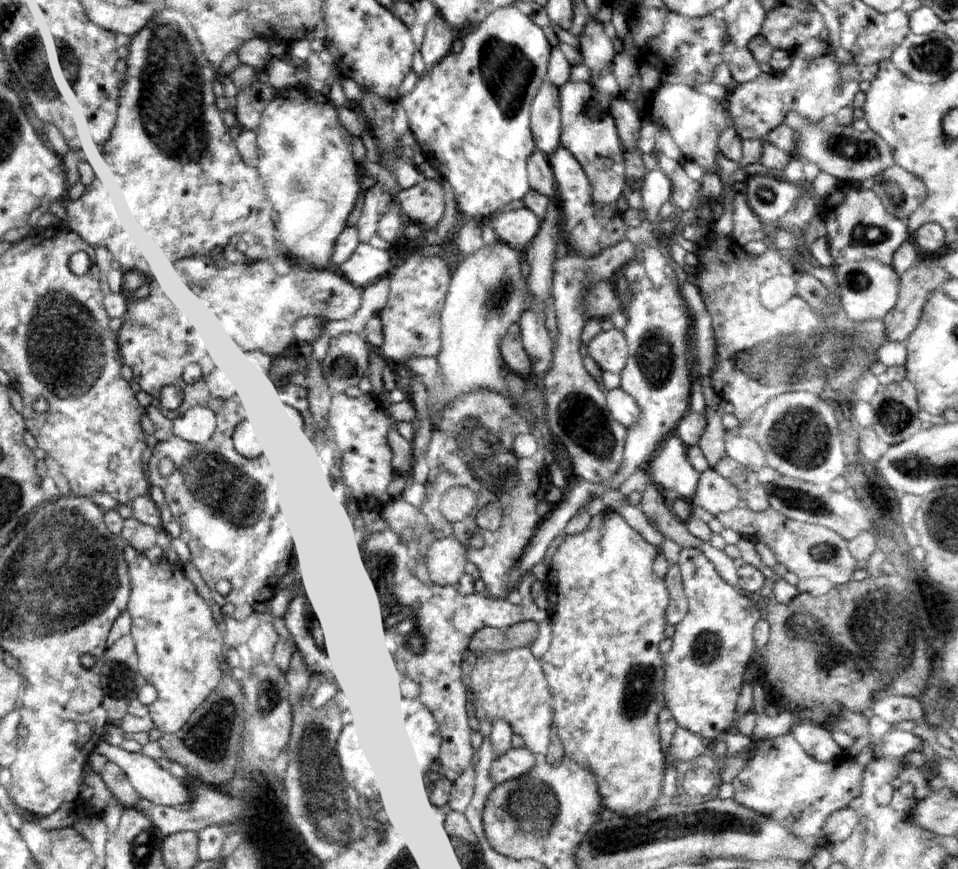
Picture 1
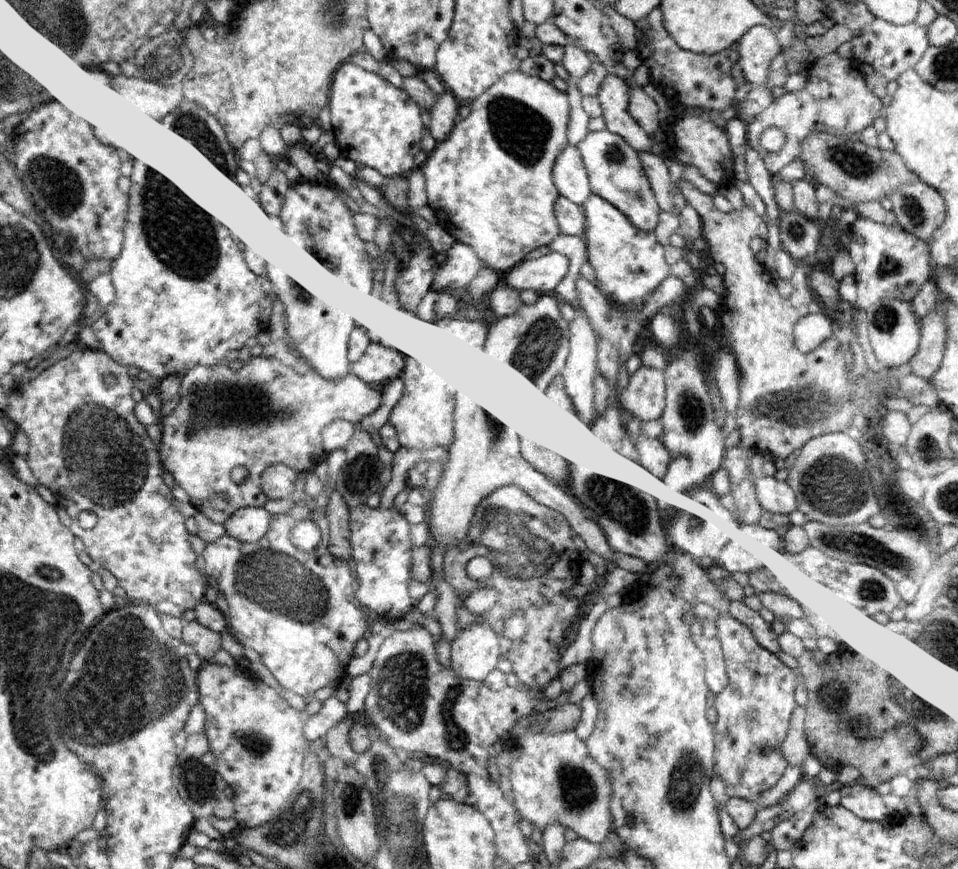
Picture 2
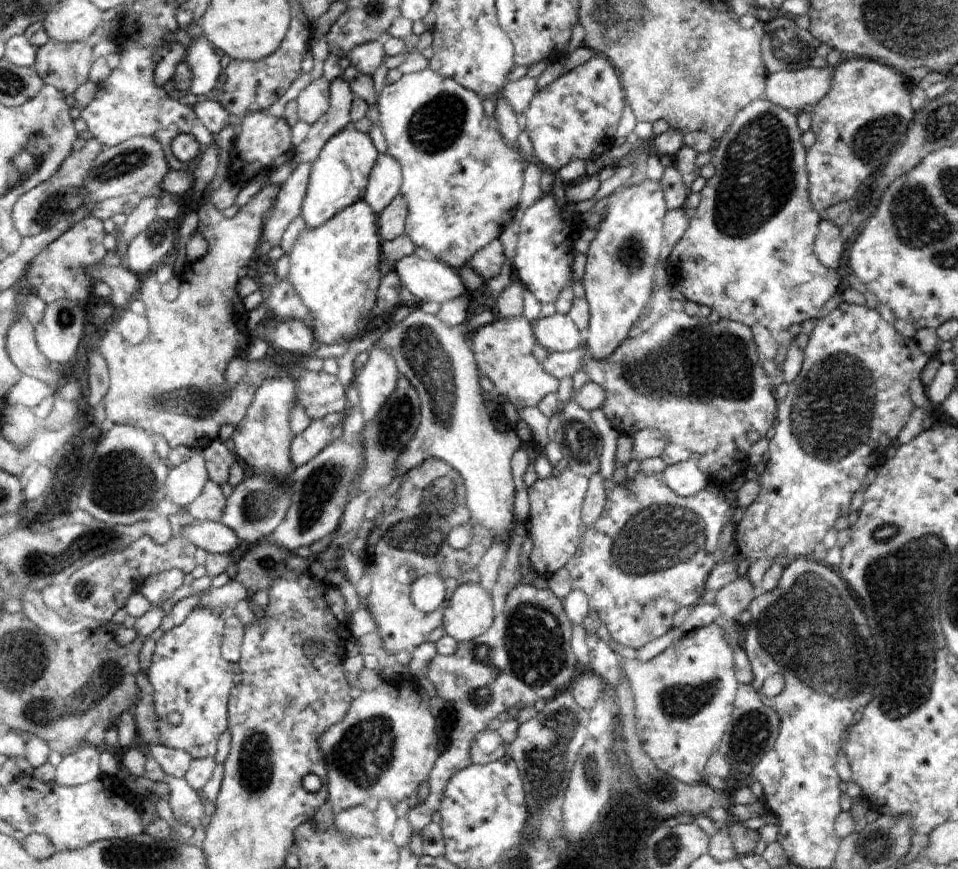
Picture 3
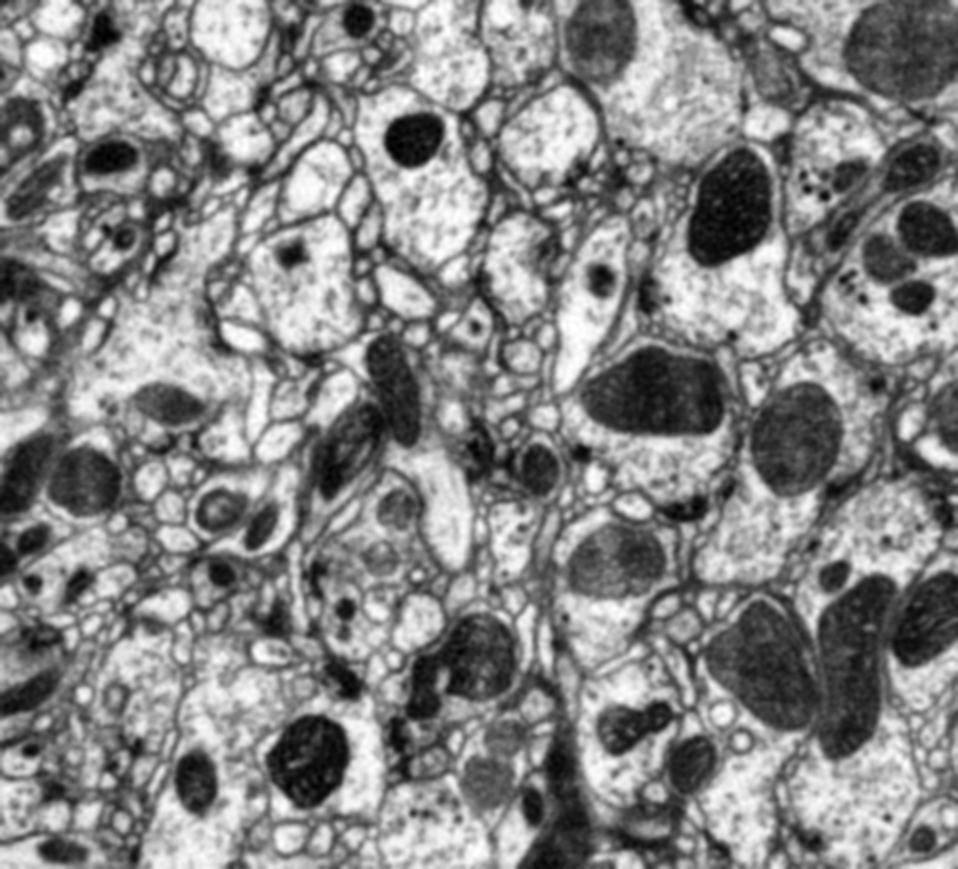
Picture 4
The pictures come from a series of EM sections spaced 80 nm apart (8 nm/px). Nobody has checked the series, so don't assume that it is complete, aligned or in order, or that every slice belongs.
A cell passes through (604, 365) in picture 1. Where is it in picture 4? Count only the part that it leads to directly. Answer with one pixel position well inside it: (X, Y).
(290, 400)

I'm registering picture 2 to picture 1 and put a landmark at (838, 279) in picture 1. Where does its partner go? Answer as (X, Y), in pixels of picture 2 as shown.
(864, 318)

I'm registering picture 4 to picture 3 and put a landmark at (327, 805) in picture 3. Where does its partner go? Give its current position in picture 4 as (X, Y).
(269, 814)

